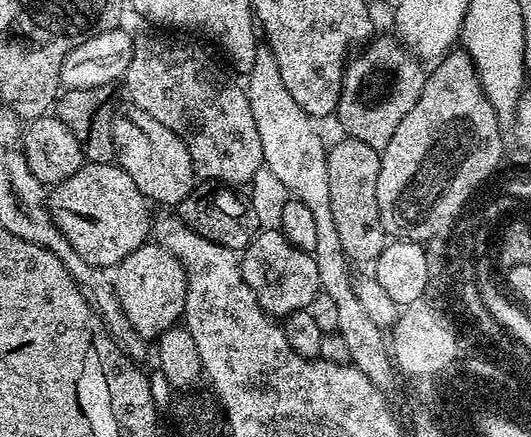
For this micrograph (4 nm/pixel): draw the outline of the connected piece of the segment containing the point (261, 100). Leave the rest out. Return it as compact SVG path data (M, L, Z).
M266 45L257 46L254 67L247 72L245 91L250 101L250 111L261 138L264 164L268 167L293 198L309 206L317 227L317 244L312 254L318 265L319 281L323 294L336 304L338 309L337 334L343 337L350 350L350 361L353 366L370 377L376 387L388 389L395 381L394 359L383 331L372 316L364 311L358 299L352 278L350 279L349 260L342 249L337 226L334 224L333 210L330 206L330 183L328 169L328 149L314 129L313 120L301 106L290 96L290 91L283 84L282 75L278 72L278 63L272 51Z

